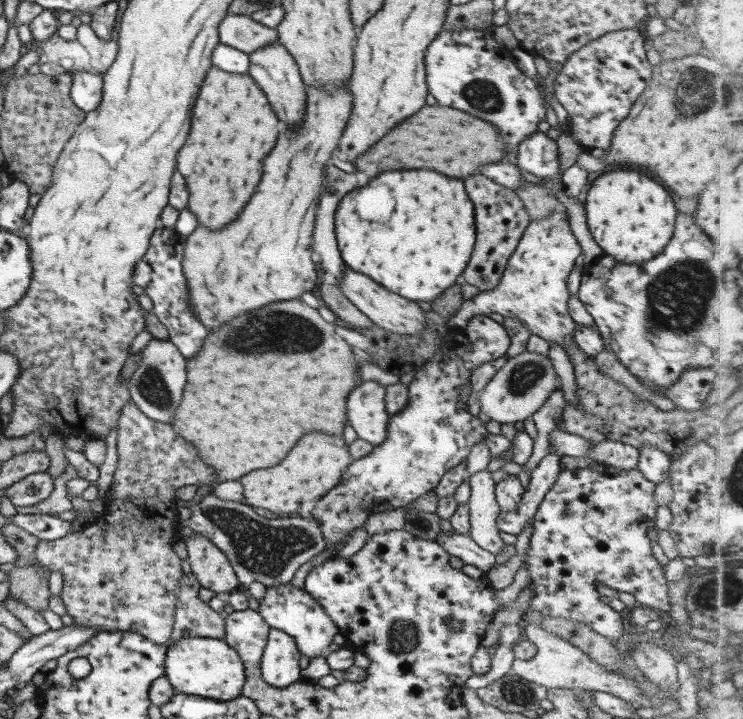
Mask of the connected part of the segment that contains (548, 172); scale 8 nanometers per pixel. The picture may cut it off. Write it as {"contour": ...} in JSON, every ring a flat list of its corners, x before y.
{"contour":[[541,131,529,134,517,147,517,163,522,171,530,172,543,180,560,179,559,152,554,139]]}

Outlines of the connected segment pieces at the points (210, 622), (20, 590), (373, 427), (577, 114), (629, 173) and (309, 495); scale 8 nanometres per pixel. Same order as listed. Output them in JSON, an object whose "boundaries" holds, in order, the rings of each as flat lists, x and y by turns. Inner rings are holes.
{"boundaries":[[[184,573,179,580,176,592,175,621,170,646,175,640,184,637,204,637,223,639,225,614,220,614,204,603,198,595,200,583,194,573]],[[40,563,14,567,7,574,10,583,10,597,23,602,23,605,33,608,37,613,48,608,48,598,51,590,49,576,44,565]],[[366,381,348,396,348,422,358,438,368,444,380,446,388,436,390,416,385,408,385,388,382,382]],[[622,29,609,32,588,42,586,46,576,50,559,70,553,87,558,102,568,112,571,130,568,133,587,149,608,149,611,144,613,132,617,126,628,116,634,101,645,91,652,74,652,65,647,60,644,50,646,35,638,29]],[[630,169,602,173,587,186,582,199,596,244,618,262,640,265,660,254,672,238,677,217,674,200,645,173]],[[322,432,304,434,304,438,300,438,300,442,296,442,296,446,288,452,284,462,268,470,254,470,240,478,244,486,242,503,266,508,280,517,296,515,296,510,305,502,322,498,345,477,348,467,354,462,348,448,342,436]]]}

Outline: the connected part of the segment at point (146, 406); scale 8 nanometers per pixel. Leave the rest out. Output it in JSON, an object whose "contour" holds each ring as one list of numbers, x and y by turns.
{"contour":[[154,337,139,351,139,354,141,354,141,359,127,382,131,400,136,404,136,408,148,418,170,424,174,420,176,408,180,406,182,390,186,384,186,360,172,341]]}

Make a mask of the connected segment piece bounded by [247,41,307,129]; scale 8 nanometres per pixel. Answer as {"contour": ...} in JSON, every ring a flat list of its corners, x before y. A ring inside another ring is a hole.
{"contour":[[279,41,270,43,263,46,260,50,252,52,247,56,249,60,249,71,247,72,258,84,258,86,264,90,264,94,268,96,270,100,270,106,274,106,274,112,276,116,286,124,286,126,296,126,297,129,303,121,305,115,305,106,307,99,307,92,305,91,305,84,301,77,299,66,294,58,288,54,288,50,284,48]]}

